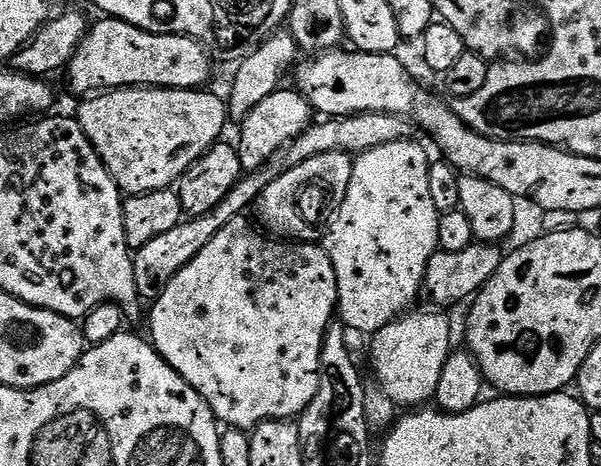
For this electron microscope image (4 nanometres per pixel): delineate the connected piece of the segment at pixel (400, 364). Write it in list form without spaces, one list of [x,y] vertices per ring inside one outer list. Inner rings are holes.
[[[415,311],[401,315],[370,339],[375,382],[393,403],[404,409],[416,409],[427,404],[424,403],[427,399],[428,402],[435,400],[442,365],[446,365],[454,350],[451,321],[436,311]]]

